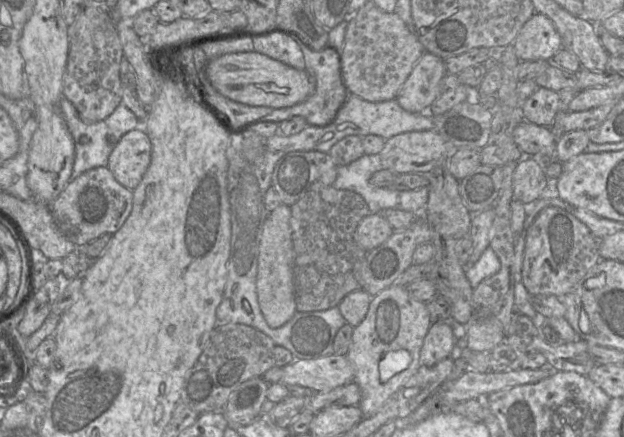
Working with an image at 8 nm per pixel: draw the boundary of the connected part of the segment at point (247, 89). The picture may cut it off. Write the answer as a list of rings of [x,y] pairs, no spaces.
[[[256,51],[218,56],[207,63],[205,74],[221,95],[250,106],[291,107],[306,100],[315,90],[313,79],[304,69],[295,69]]]

